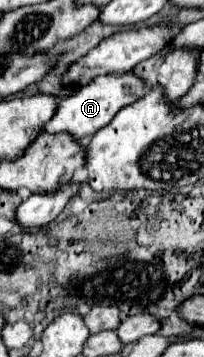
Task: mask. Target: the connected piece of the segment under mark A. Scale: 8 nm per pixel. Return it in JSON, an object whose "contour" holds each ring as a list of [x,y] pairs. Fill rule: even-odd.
{"contour":[[[134,71],[128,73],[120,73],[120,75],[100,75],[94,77],[90,83],[82,85],[74,95],[60,99],[56,115],[52,117],[50,123],[46,123],[46,131],[48,133],[70,133],[74,139],[84,139],[88,135],[94,135],[98,129],[102,129],[106,123],[110,123],[110,119],[126,105],[142,99],[142,95],[146,95],[148,85],[134,75]]]}

